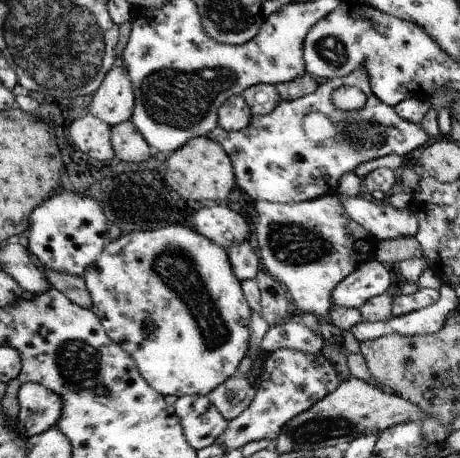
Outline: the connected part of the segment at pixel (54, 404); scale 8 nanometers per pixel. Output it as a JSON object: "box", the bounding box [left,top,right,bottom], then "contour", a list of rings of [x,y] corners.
{"box":[18,383,63,438],"contour":[[[40,383],[21,385],[18,406],[20,406],[18,421],[26,430],[28,438],[48,428],[56,427],[63,411],[60,395]]]}

